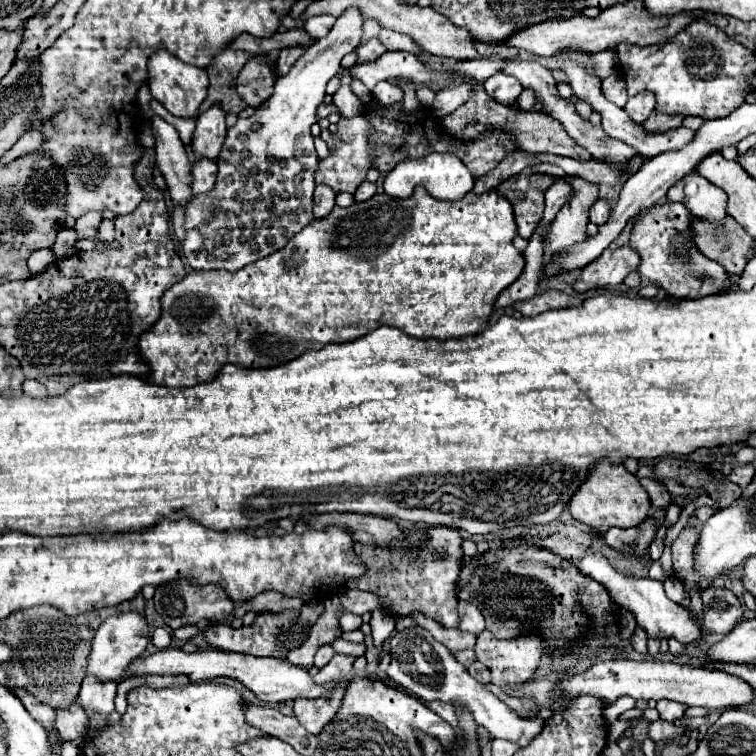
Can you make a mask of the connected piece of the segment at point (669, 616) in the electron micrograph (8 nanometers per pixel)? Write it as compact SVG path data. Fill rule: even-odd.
M589 554L583 560L575 562L575 566L579 568L581 574L591 576L593 580L601 582L609 590L609 594L611 594L611 598L615 600L617 606L623 606L623 608L631 610L633 616L637 618L637 624L647 632L649 638L657 638L657 640L675 638L681 644L699 646L699 640L703 636L703 630L701 630L699 622L689 614L687 608L683 608L681 604L671 602L665 596L665 590L663 590L661 582L651 580L651 578L629 578L629 576L617 572L615 568L611 568L607 558L603 558L601 554Z

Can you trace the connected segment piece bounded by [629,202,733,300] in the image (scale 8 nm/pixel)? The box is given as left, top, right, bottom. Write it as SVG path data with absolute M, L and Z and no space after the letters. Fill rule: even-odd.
M673 202L655 204L653 208L637 216L637 220L633 222L631 242L629 242L629 246L641 256L637 272L677 298L695 300L707 294L717 294L733 288L729 284L729 276L723 270L723 266L711 262L693 246L689 224L691 224L689 210L683 204L673 204Z

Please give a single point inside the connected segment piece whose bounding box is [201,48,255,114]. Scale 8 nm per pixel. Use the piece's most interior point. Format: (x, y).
(224, 70)

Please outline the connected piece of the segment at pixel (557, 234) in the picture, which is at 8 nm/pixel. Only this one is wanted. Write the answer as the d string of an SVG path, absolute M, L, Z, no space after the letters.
M565 176L567 182L571 182L575 194L571 196L571 202L567 202L555 222L551 224L551 234L545 238L545 256L543 262L547 264L557 250L565 250L577 242L583 242L588 238L585 228L589 224L587 210L591 202L599 196L599 186L591 184L579 176Z

